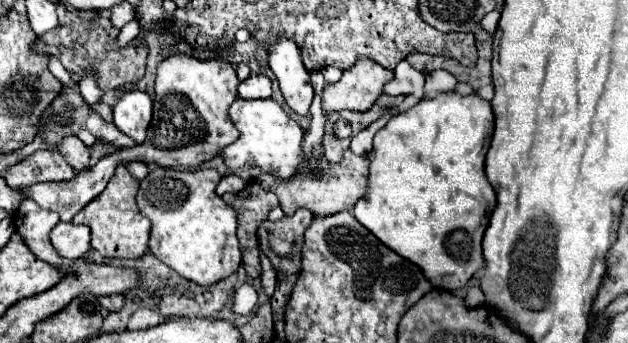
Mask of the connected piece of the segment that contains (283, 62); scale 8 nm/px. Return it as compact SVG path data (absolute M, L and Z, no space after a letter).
M277 36L269 48L269 66L279 80L279 88L283 92L285 102L297 114L309 114L309 106L313 100L313 88L309 84L309 72L303 66L303 56L299 46L285 38Z

